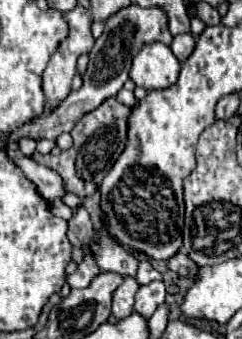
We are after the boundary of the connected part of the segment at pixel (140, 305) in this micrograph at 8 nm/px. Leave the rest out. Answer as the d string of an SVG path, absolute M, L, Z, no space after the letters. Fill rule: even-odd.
M151 281L139 287L135 295L135 311L141 313L145 319L153 315L153 311L165 301L165 285L163 281Z

